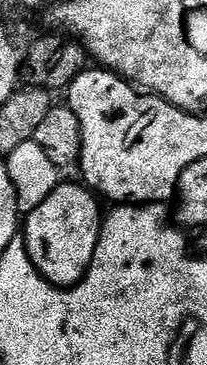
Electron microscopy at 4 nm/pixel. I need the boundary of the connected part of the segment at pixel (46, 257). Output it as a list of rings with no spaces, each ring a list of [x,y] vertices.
[[[62,181],[55,188],[55,192],[51,192],[51,196],[47,196],[47,200],[43,200],[43,204],[39,204],[39,208],[28,211],[23,222],[25,253],[31,256],[37,271],[52,286],[68,288],[76,286],[77,283],[84,280],[85,273],[88,272],[89,266],[93,263],[97,241],[101,235],[103,209],[101,210],[100,204],[102,205],[98,195],[90,190],[88,186],[84,184],[76,186],[73,182]]]

